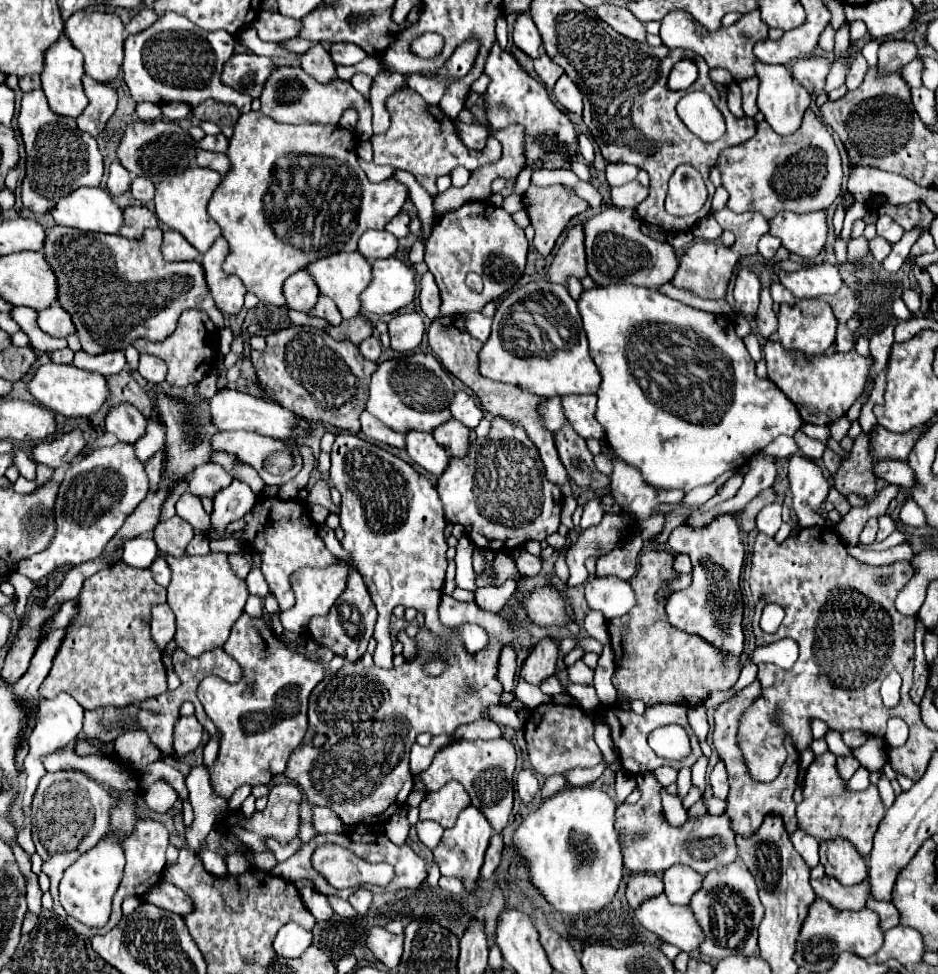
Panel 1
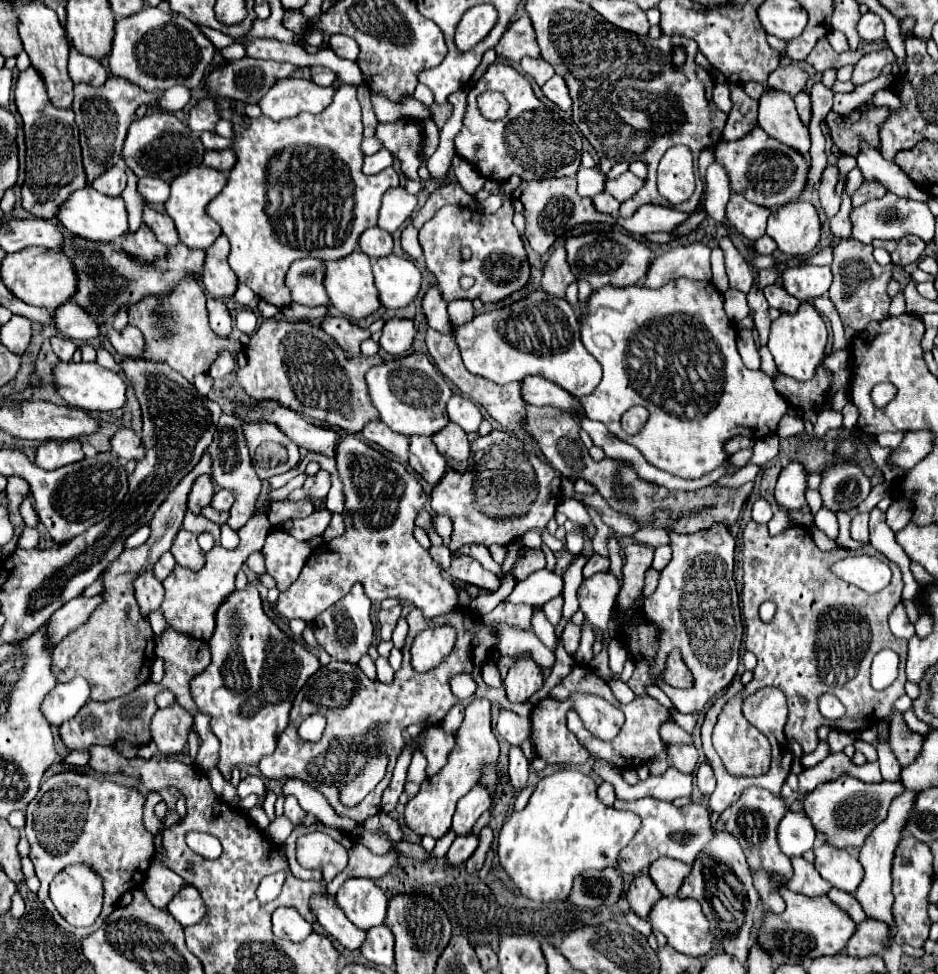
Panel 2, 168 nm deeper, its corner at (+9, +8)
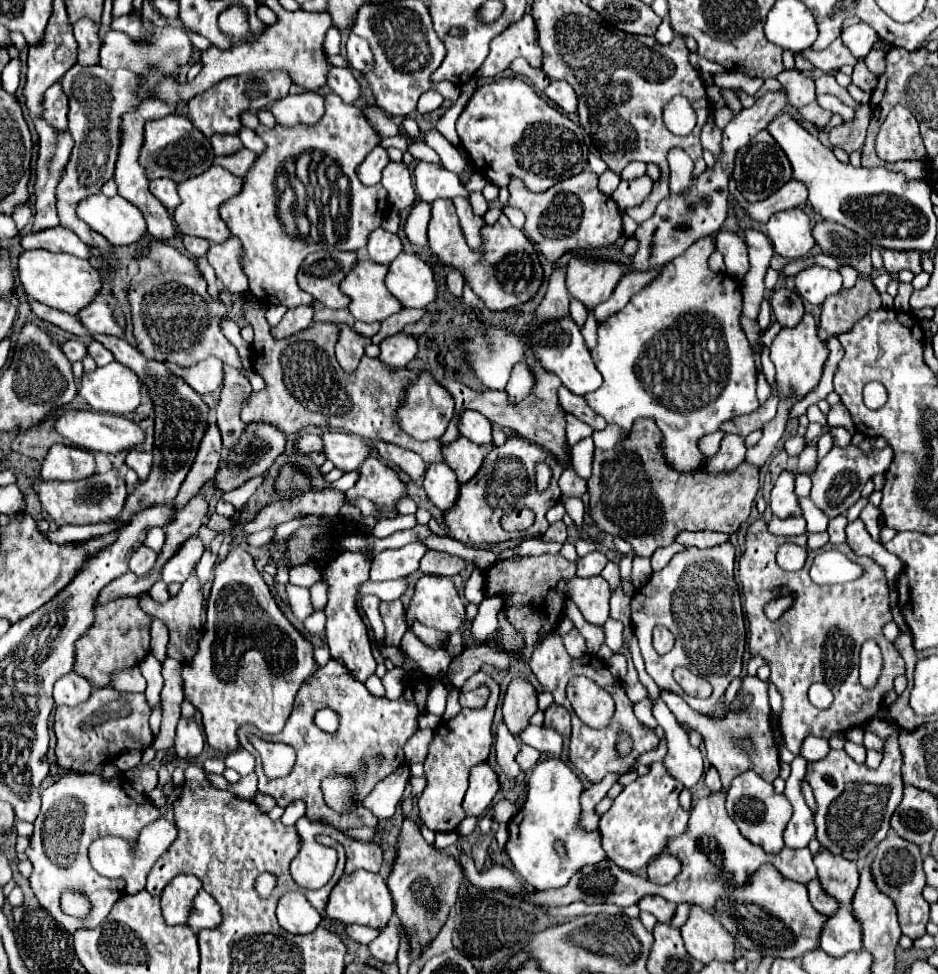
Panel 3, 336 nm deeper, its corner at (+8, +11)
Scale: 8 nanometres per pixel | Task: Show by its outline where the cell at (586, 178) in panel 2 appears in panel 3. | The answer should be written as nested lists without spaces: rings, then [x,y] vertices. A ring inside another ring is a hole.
[[[606,170],[606,172],[602,172],[602,174],[598,176],[598,190],[604,192],[606,196],[610,196],[610,194],[616,190],[618,184],[620,184],[620,176],[614,174],[612,170]]]

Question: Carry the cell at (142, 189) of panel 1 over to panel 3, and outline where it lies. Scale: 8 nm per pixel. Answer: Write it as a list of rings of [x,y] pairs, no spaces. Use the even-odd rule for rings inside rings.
[[[158,178],[150,182],[150,192],[172,212],[178,204],[180,204],[180,196],[176,192],[176,184],[174,180],[166,180],[166,178]]]

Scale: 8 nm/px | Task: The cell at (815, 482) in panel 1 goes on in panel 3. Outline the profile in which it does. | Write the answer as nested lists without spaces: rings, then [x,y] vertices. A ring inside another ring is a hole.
[[[784,470],[774,488],[772,488],[772,498],[770,498],[770,508],[774,516],[778,518],[788,518],[788,516],[802,516],[802,508],[798,504],[798,496],[794,494],[794,474]]]

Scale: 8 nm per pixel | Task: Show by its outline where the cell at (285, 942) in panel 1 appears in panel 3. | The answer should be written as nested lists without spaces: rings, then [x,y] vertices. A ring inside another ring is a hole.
[[[288,892],[278,902],[278,924],[290,934],[310,934],[318,928],[322,916],[308,904],[302,892]]]

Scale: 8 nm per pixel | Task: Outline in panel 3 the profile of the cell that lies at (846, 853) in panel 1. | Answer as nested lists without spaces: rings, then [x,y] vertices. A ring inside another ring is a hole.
[[[820,850],[814,856],[814,864],[818,868],[818,880],[826,892],[830,892],[830,896],[834,896],[840,904],[850,902],[858,888],[856,862],[836,856],[828,850]]]

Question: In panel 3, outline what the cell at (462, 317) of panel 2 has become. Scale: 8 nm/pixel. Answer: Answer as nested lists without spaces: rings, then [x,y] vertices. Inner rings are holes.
[[[448,270],[448,276],[446,276],[446,282],[448,282],[448,288],[450,292],[456,296],[456,298],[462,298],[462,288],[464,288],[464,280],[460,276],[458,270]]]

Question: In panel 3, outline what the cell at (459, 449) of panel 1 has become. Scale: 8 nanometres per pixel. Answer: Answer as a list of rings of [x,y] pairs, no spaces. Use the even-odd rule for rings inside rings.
[[[458,436],[454,440],[454,444],[444,444],[442,448],[444,454],[444,462],[456,472],[460,484],[470,480],[478,468],[482,466],[482,448],[470,440],[466,440],[466,436]]]

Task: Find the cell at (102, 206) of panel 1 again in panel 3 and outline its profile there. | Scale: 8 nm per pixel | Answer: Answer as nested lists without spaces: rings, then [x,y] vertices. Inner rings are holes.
[[[88,196],[76,206],[76,214],[114,246],[134,244],[146,234],[142,212],[122,196]]]

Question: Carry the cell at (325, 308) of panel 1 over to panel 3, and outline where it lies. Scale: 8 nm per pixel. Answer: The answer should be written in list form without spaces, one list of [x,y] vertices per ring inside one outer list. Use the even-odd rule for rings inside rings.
[[[304,304],[304,306],[296,306],[296,308],[290,308],[282,322],[278,326],[272,328],[274,336],[290,336],[298,330],[304,330],[312,324],[312,316],[314,316],[314,304]]]

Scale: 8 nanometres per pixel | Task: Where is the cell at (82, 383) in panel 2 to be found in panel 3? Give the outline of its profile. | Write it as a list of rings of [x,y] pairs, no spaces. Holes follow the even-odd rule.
[[[110,362],[108,366],[100,366],[94,372],[84,372],[80,378],[78,394],[98,412],[112,412],[112,414],[130,414],[140,404],[140,382],[118,362]]]

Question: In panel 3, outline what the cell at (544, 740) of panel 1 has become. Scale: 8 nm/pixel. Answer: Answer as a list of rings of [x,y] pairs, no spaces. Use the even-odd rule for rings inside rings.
[[[552,704],[546,712],[544,712],[544,726],[556,730],[558,734],[562,734],[562,738],[570,738],[570,712],[564,706]]]

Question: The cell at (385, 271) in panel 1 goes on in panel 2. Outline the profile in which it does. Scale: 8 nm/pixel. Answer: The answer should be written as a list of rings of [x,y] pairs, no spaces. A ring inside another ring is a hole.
[[[387,255],[373,263],[375,285],[383,307],[407,307],[421,289],[421,271],[407,257]]]

